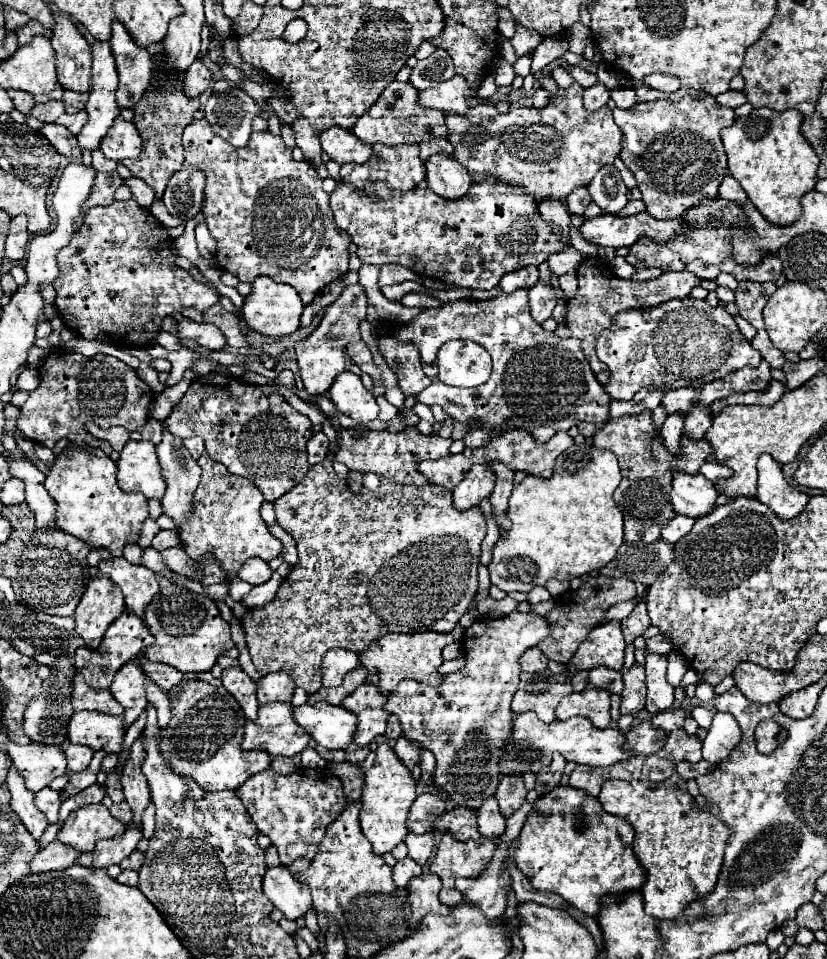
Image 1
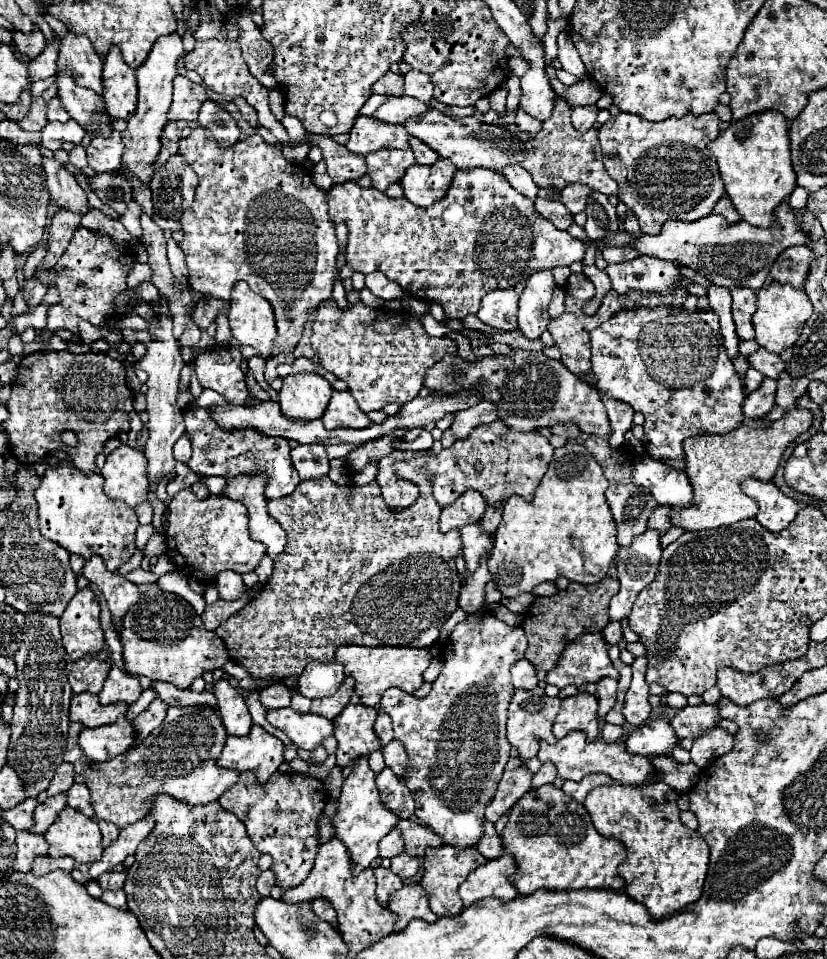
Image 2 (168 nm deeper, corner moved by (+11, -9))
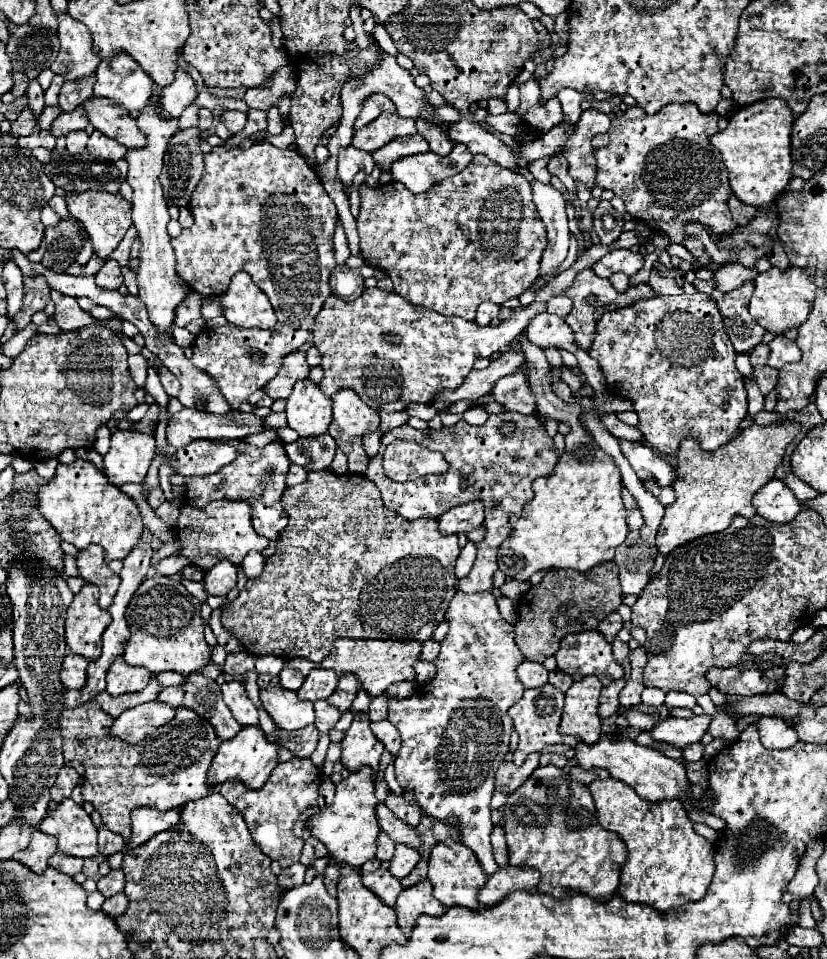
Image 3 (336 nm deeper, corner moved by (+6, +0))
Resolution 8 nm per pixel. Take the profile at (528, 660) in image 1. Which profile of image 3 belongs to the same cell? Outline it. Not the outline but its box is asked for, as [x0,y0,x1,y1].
[517,660,547,688]

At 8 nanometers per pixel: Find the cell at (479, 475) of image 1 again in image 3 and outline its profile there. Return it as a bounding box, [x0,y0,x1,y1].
[439,500,483,534]

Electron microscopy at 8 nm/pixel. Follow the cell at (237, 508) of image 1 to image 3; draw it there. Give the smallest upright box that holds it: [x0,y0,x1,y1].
[175,500,269,570]

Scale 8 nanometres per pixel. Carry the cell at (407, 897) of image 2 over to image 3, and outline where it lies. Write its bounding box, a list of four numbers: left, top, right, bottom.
[395,878,445,936]

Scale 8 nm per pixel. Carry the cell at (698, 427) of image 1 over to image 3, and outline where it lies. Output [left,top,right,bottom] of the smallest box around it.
[589,292,747,454]

